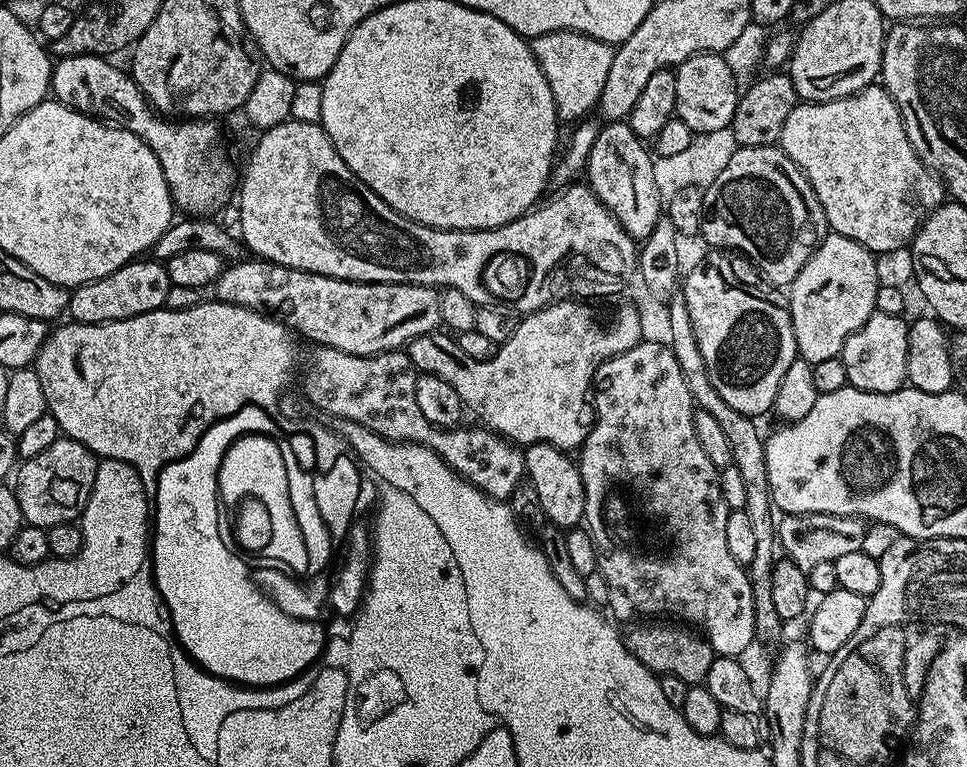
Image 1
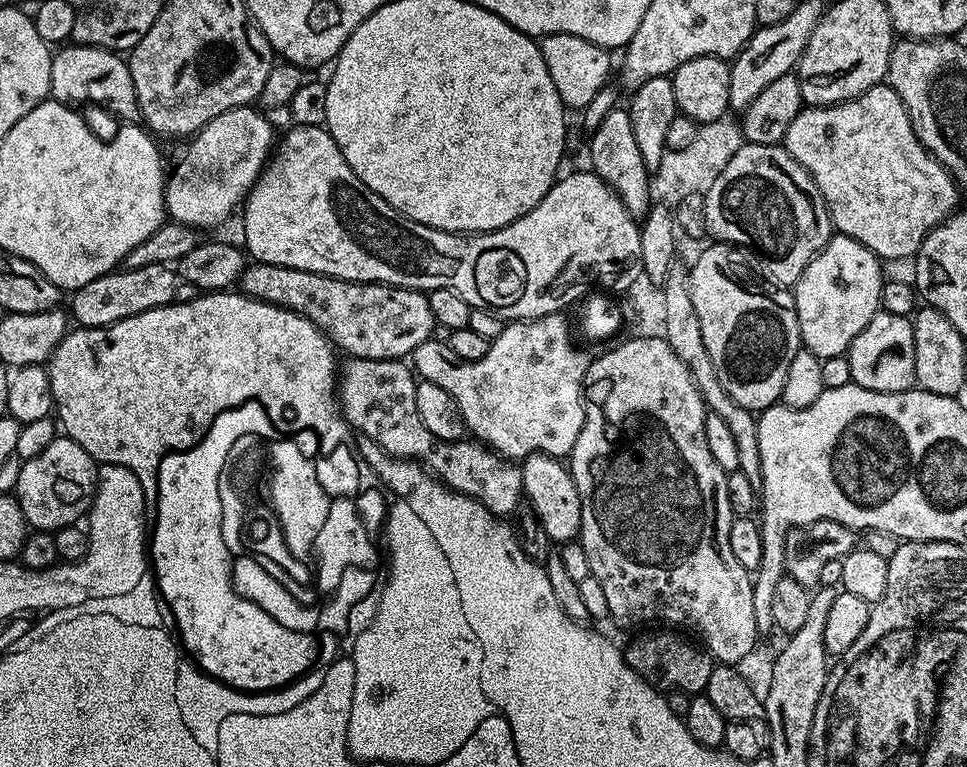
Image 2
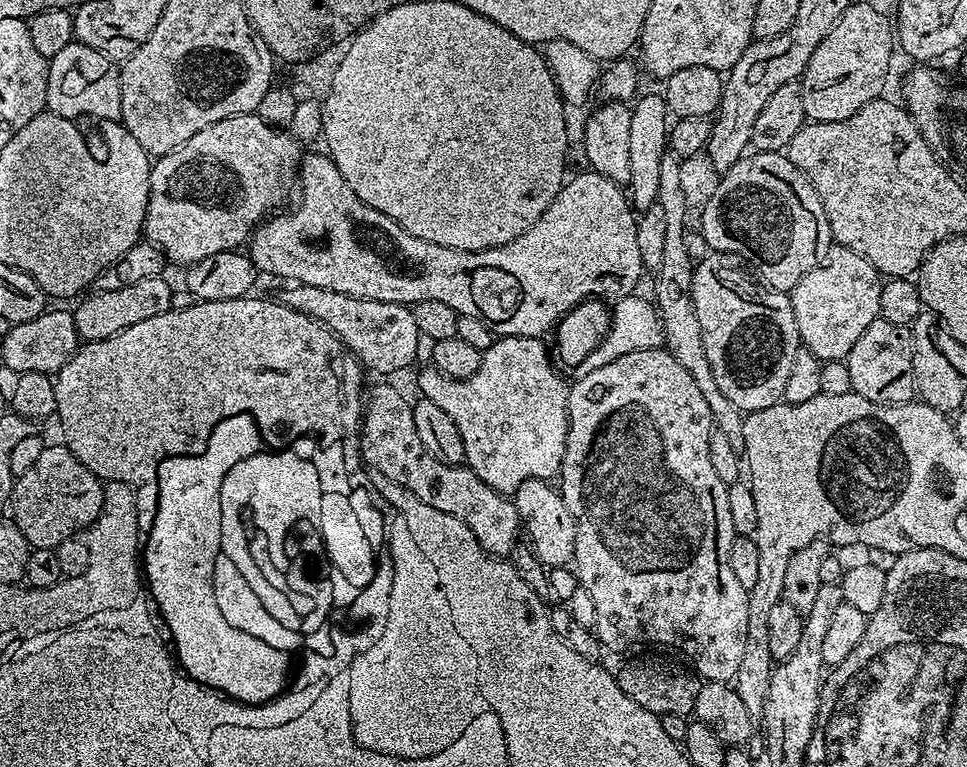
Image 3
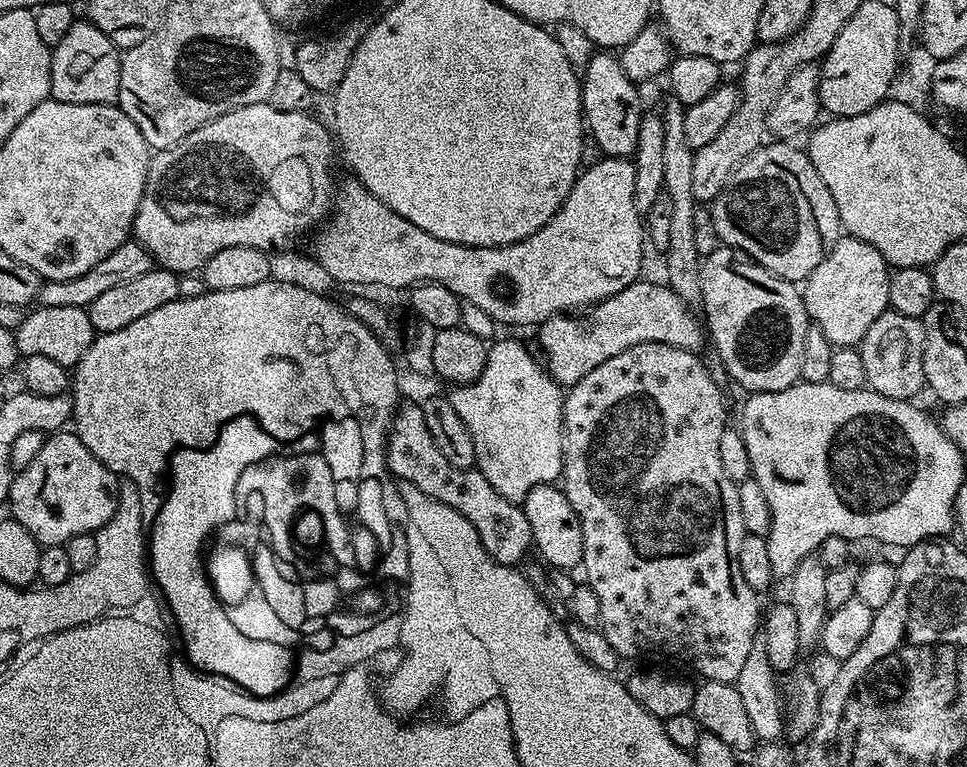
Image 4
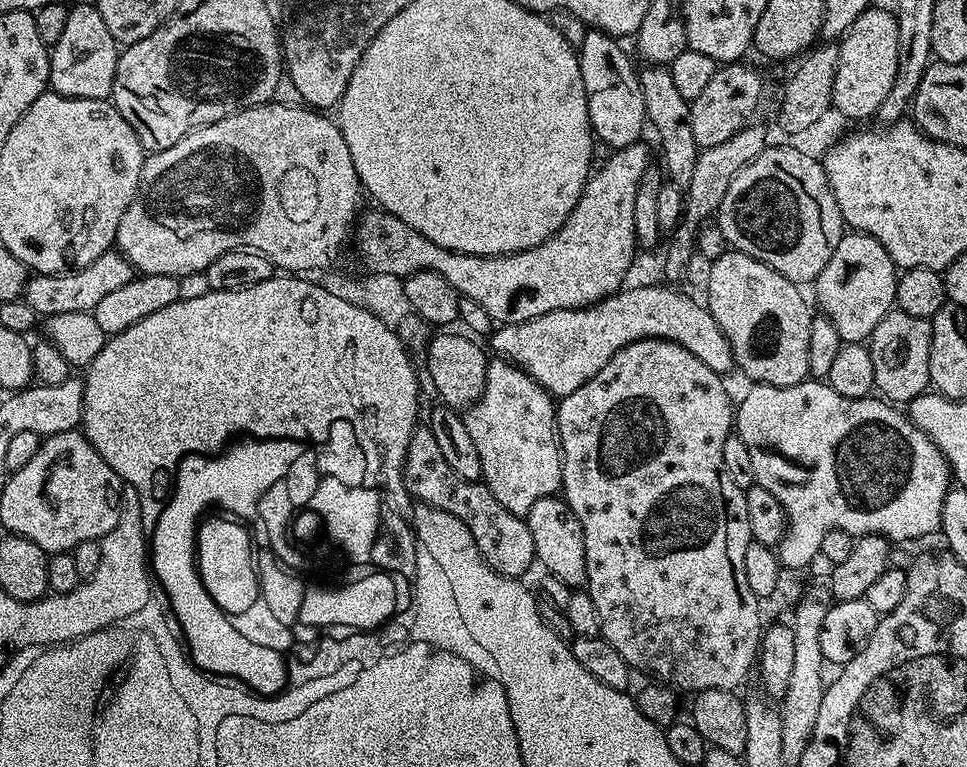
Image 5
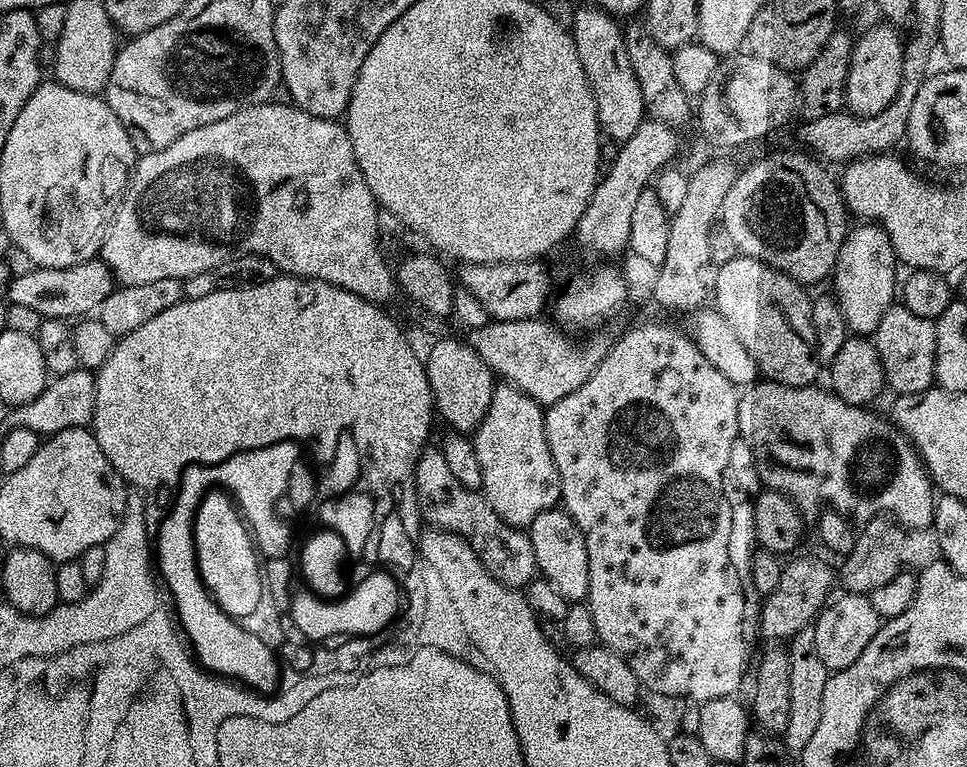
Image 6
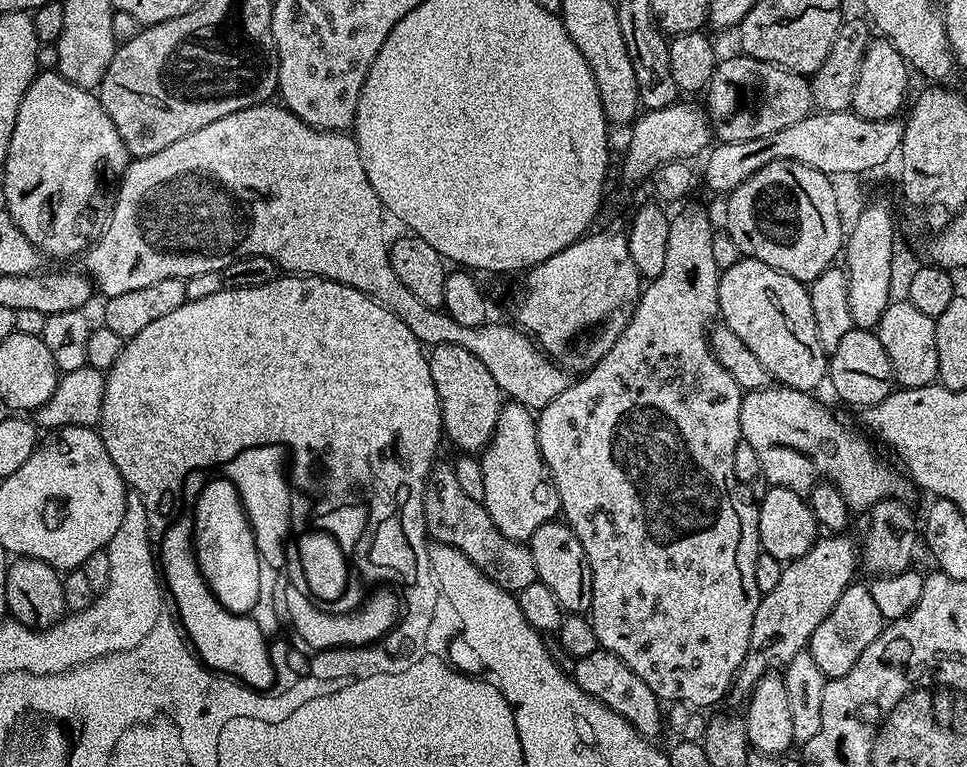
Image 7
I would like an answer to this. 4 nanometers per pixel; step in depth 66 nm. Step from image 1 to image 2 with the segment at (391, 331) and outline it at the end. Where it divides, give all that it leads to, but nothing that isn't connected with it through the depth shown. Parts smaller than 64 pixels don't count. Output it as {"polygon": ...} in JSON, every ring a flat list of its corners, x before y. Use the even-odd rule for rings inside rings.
{"polygon":[[252,262,245,267,244,273,240,275,238,288,243,295,250,296,253,300,264,300,267,304,276,304,279,308,288,308,305,316,307,320,314,322,314,326,322,329,324,335,341,353,348,352,349,357,404,360,411,357,412,351,433,335,434,321,430,302,425,293,415,288,392,288,388,284,356,284,352,280,339,280,317,272,303,272,297,268,263,262]]}

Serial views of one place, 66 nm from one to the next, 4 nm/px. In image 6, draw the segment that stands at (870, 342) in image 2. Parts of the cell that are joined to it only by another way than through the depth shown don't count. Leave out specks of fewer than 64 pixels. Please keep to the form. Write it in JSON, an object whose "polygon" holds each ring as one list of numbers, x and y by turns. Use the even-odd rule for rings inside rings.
{"polygon":[[893,303,886,314,882,314,882,322,878,322,874,343,882,362,884,383,889,389,893,388,893,393,905,396,933,387,936,375,936,326,933,321,918,318,918,314,906,310,903,303]]}

